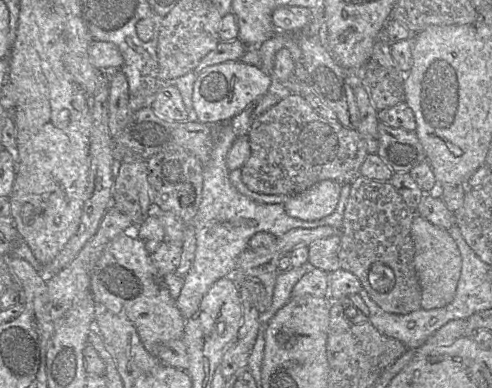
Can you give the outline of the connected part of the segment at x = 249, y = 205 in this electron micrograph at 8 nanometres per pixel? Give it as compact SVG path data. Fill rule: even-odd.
M230 122L224 125L222 133L213 146L210 160L203 166L202 202L191 222L196 233L196 255L191 269L184 277L183 288L177 299L177 306L186 320L198 311L203 297L216 281L233 274L237 258L249 247L249 241L254 234L265 231L278 238L292 229L314 229L326 225L340 230L351 192L351 184L342 185L335 210L330 215L314 221L303 221L289 216L282 203L260 203L241 194L231 182L231 171L226 163L228 151L237 136Z

